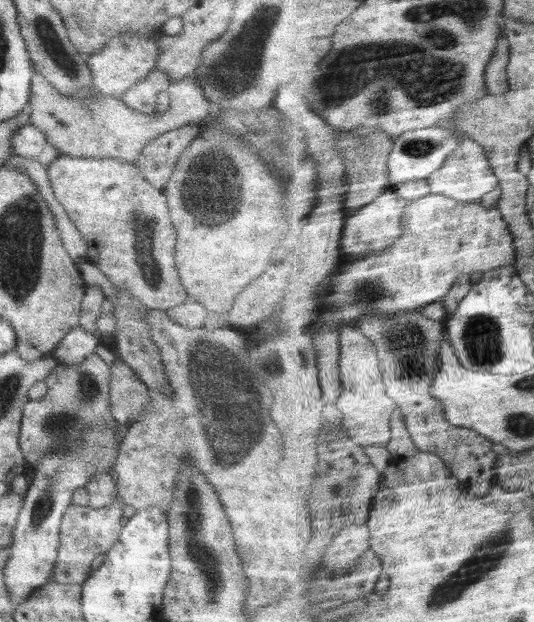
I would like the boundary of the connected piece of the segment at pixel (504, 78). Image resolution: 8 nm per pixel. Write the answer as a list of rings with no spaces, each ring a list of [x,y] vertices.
[[[505,24],[504,33],[499,44],[499,51],[495,55],[495,59],[489,63],[488,73],[486,74],[488,79],[488,90],[493,95],[505,95],[509,93],[512,84],[510,83],[510,75],[508,72],[509,59],[511,59],[511,43],[507,41],[505,36]]]

